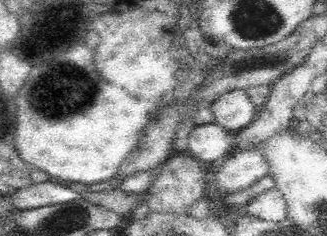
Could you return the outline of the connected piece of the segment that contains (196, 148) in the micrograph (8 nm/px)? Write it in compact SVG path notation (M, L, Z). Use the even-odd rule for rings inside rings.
M217 123L196 125L189 135L189 153L201 161L226 157L233 149L232 133Z

